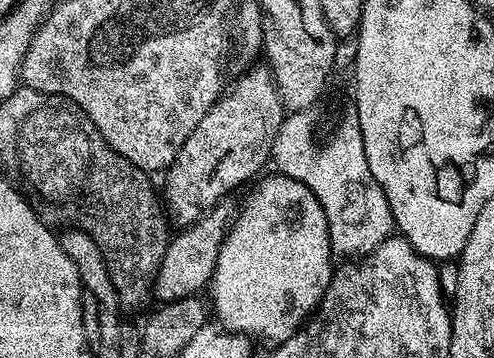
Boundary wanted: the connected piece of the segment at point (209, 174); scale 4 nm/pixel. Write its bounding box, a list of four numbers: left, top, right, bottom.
[163,65,287,227]

